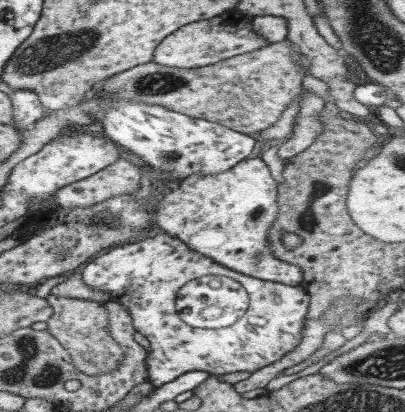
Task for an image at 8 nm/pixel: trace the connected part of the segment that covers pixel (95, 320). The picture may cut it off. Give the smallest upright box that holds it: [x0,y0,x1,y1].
[44,293,122,376]

